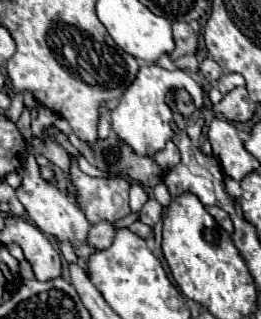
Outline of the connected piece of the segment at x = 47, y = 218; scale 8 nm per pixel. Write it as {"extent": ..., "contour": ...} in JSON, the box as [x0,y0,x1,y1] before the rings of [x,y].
{"extent":[16,155,98,257],"contour":[[[28,155],[26,159],[26,175],[22,181],[22,187],[16,191],[18,199],[22,201],[22,205],[28,211],[28,217],[36,223],[36,227],[40,231],[44,231],[46,235],[56,237],[58,241],[68,241],[74,249],[74,253],[78,257],[92,257],[98,249],[94,245],[88,243],[88,231],[90,231],[90,221],[86,219],[86,215],[80,211],[80,207],[68,199],[68,195],[64,195],[56,185],[48,185],[40,175],[38,175],[38,163],[34,155]]]}

